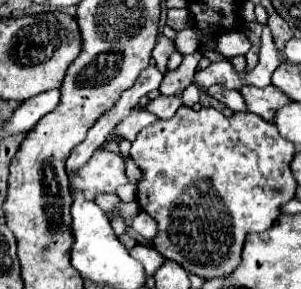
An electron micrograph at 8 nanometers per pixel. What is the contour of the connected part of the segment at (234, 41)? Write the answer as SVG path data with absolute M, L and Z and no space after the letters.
M231 30L231 32L223 32L217 36L215 40L215 48L225 56L225 58L233 58L233 56L245 56L251 50L251 40L247 38L247 34L243 30Z

